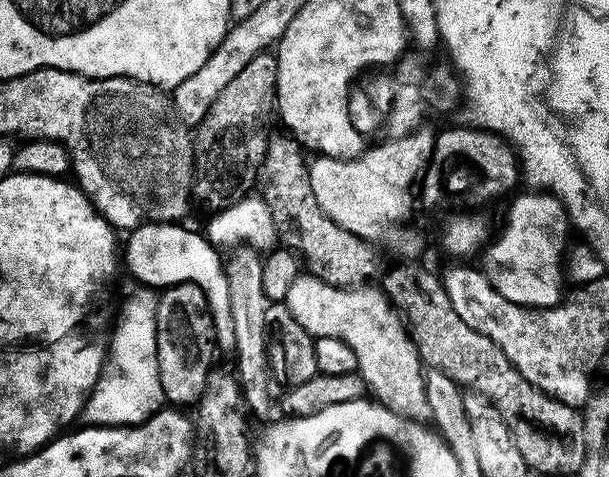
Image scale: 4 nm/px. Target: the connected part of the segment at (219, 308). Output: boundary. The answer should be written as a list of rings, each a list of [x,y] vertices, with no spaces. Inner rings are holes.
[[[144,222],[142,225],[137,226],[135,230],[131,231],[127,235],[128,243],[123,243],[122,246],[122,262],[124,265],[124,262],[126,265],[128,265],[128,270],[130,273],[133,274],[134,277],[137,278],[140,282],[145,282],[146,285],[152,286],[156,282],[156,266],[165,266],[166,269],[168,269],[168,282],[172,284],[177,284],[180,282],[193,282],[194,284],[198,285],[200,288],[202,288],[202,292],[206,296],[206,300],[208,301],[208,310],[212,314],[212,328],[213,331],[220,332],[220,330],[225,330],[225,332],[232,332],[234,328],[234,319],[231,316],[231,308],[230,308],[230,284],[227,283],[227,272],[225,270],[225,259],[220,254],[221,251],[217,249],[217,247],[213,246],[211,242],[208,241],[207,237],[203,233],[200,234],[196,230],[191,230],[190,227],[184,226],[188,224],[181,224],[180,222]]]

